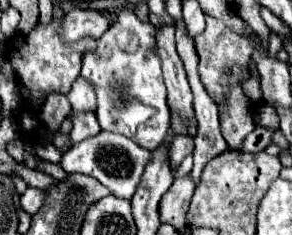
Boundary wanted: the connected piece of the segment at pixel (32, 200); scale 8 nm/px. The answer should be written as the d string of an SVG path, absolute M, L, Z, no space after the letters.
M27 188L21 196L21 208L29 214L35 214L41 208L43 200L45 200L45 194L41 194L39 188Z

